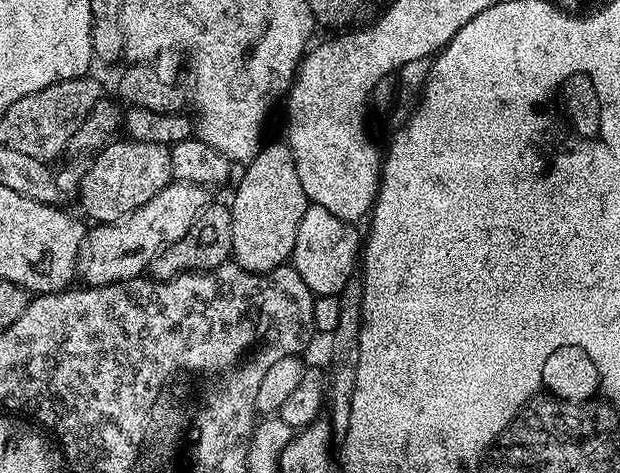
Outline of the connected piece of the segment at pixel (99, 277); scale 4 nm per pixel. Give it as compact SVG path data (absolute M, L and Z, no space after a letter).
M172 181L125 220L96 224L88 232L85 252L79 263L79 273L86 280L84 282L97 288L142 276L162 250L178 242L194 225L195 219L209 203L207 193L208 190L202 185Z

